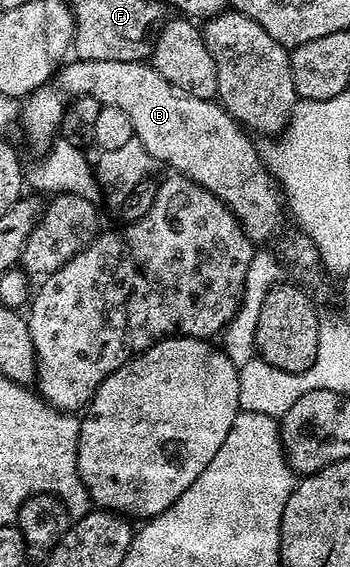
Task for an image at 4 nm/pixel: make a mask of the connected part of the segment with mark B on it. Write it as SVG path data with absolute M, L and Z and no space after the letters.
M79 58L73 61L73 64L65 63L55 79L43 88L33 91L21 107L20 124L28 131L28 140L34 147L44 150L52 144L64 113L65 98L93 96L101 106L116 104L118 110L126 110L134 136L142 140L146 150L161 165L169 164L173 173L190 177L194 183L201 184L206 190L210 190L210 194L217 196L236 215L238 222L244 227L244 233L253 242L270 239L283 226L284 220L286 221L286 201L279 184L268 173L268 167L260 156L260 148L252 145L253 137L215 99L194 98L194 94L166 82L166 78L162 78L162 74L158 74L158 70L148 62L106 62Z

